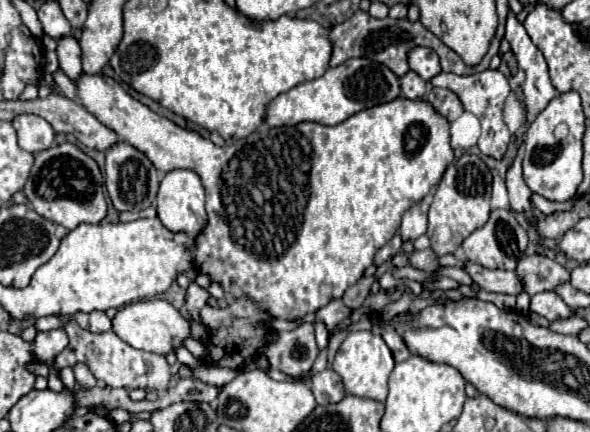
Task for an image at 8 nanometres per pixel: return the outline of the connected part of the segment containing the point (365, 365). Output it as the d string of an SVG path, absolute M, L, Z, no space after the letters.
M352 330L344 338L344 342L340 344L340 348L334 356L332 368L342 376L346 392L350 392L354 396L384 402L386 394L388 394L386 382L388 382L388 376L394 368L394 356L392 356L390 348L386 346L386 342L380 334L374 334L370 330Z

